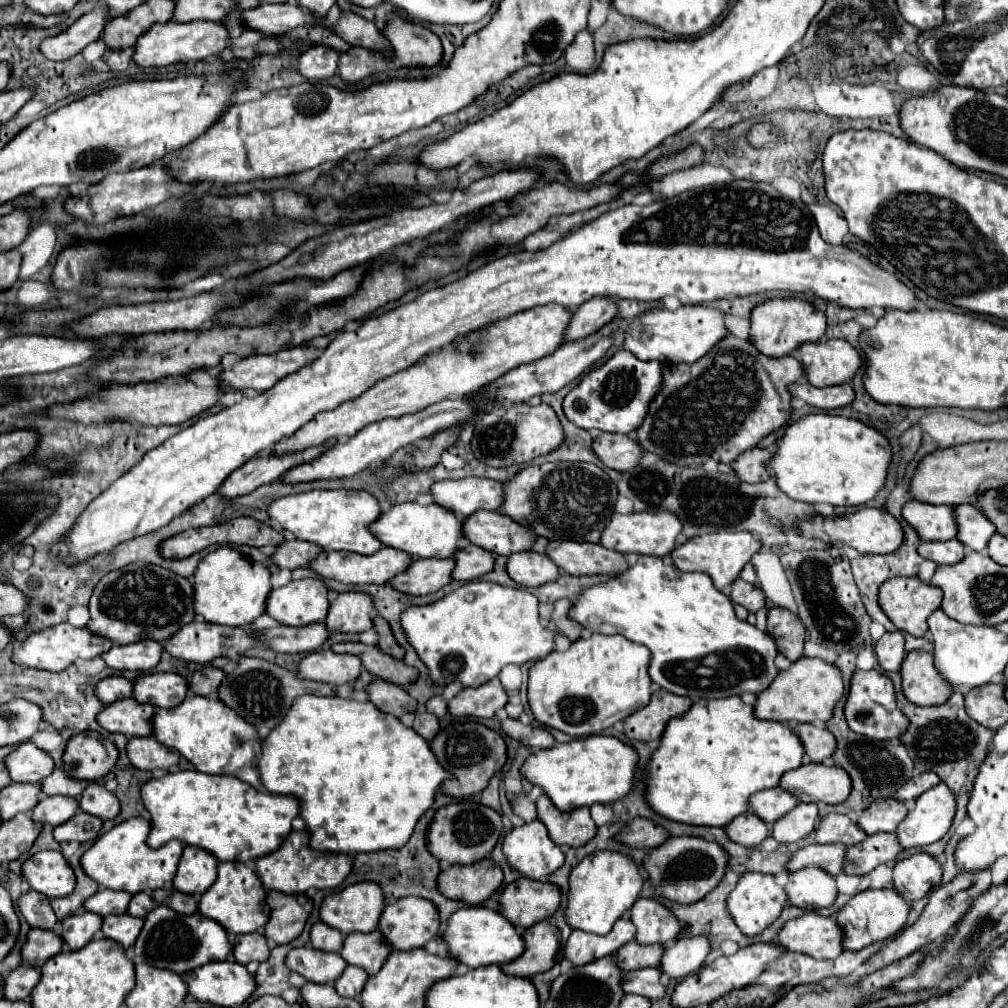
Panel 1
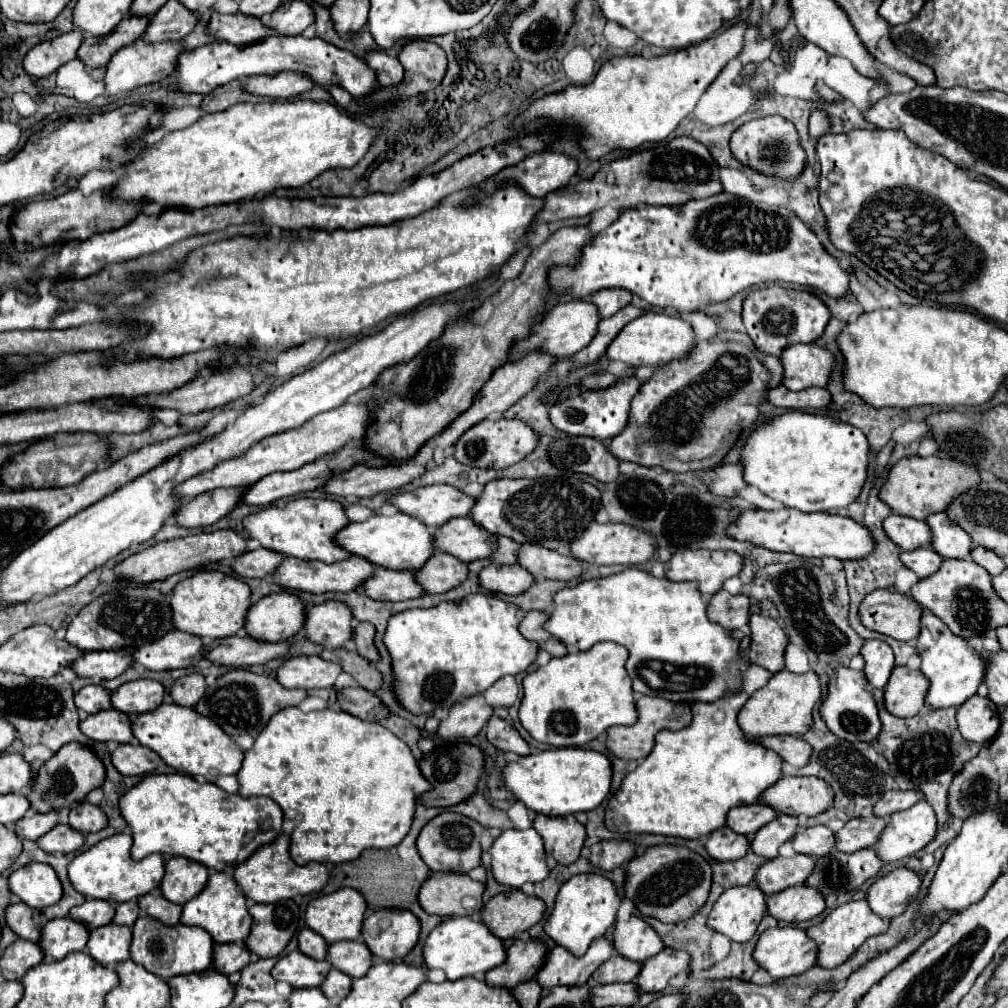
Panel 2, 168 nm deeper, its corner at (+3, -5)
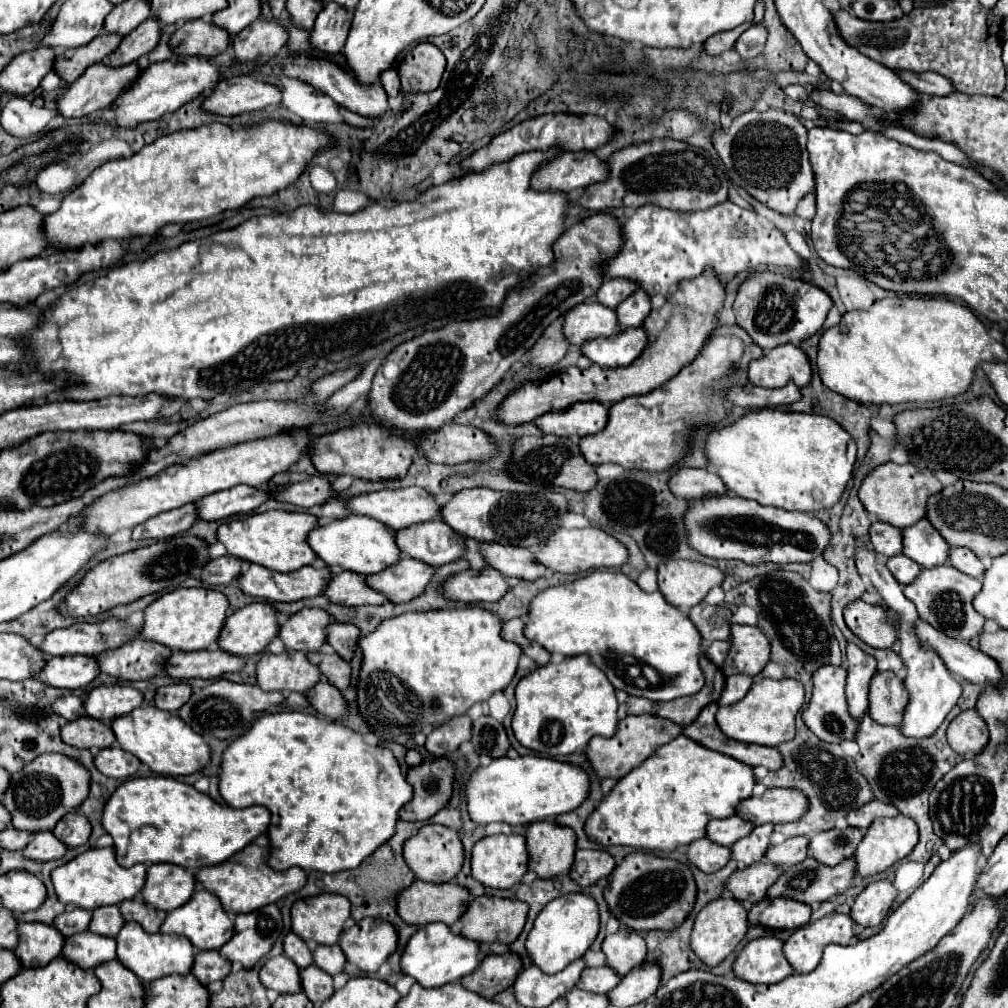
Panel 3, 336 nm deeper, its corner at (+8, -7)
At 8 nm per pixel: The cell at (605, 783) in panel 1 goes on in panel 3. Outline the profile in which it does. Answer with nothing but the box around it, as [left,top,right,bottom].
[465,756,589,826]

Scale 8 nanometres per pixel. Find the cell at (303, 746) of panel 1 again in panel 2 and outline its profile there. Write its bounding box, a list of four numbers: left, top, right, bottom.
[238,708,430,864]

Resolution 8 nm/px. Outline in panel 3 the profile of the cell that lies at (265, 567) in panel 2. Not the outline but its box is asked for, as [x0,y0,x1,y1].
[199,556,247,586]

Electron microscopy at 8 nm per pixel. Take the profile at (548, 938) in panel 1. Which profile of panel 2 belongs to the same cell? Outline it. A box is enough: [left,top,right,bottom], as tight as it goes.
[486,938,546,990]

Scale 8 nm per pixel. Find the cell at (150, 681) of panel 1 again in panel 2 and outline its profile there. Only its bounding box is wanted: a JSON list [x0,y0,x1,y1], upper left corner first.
[112,680,166,714]

